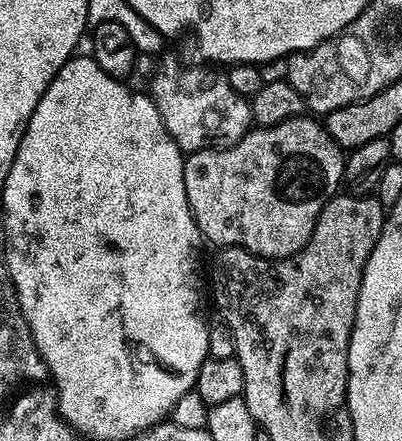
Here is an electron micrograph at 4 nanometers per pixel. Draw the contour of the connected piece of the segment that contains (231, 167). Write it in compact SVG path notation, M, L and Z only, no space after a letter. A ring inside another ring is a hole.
M313 116L292 118L274 126L257 126L234 146L192 151L183 168L187 200L202 239L214 242L217 248L241 246L261 258L286 258L302 250L313 238L319 212L342 189L344 176L345 154Z

